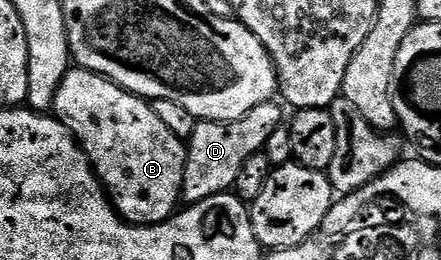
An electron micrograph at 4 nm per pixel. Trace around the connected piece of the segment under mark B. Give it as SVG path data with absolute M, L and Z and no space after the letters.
M71 69L54 97L52 114L69 129L78 146L86 152L98 182L125 222L150 227L153 223L163 223L179 210L186 168L186 143L178 139L176 133L160 121L160 117L156 117L153 106L147 100L117 87L111 79L105 79L95 71Z

